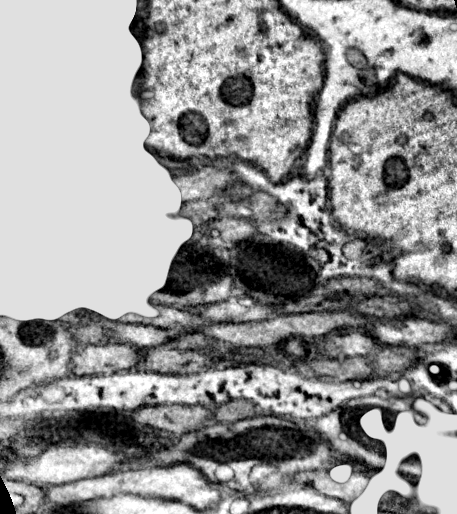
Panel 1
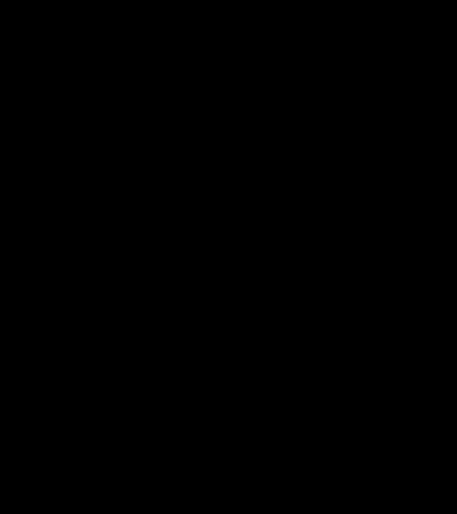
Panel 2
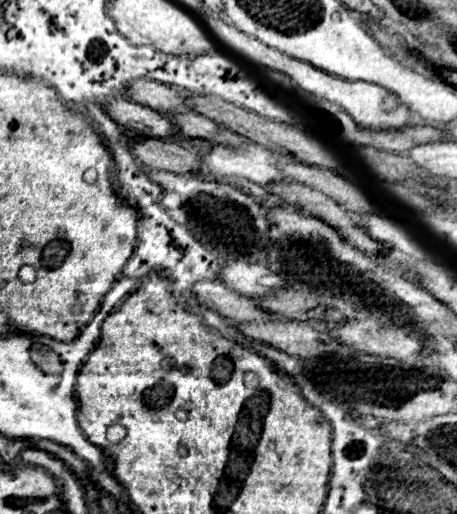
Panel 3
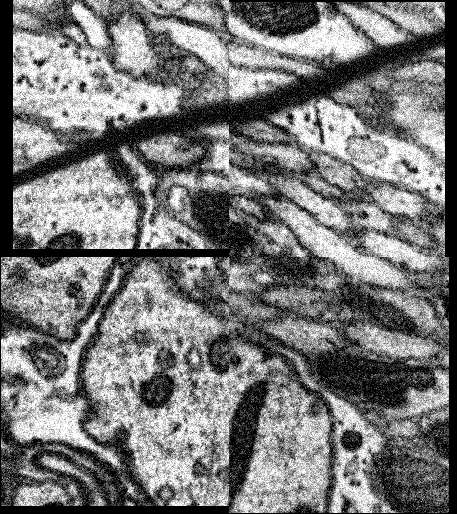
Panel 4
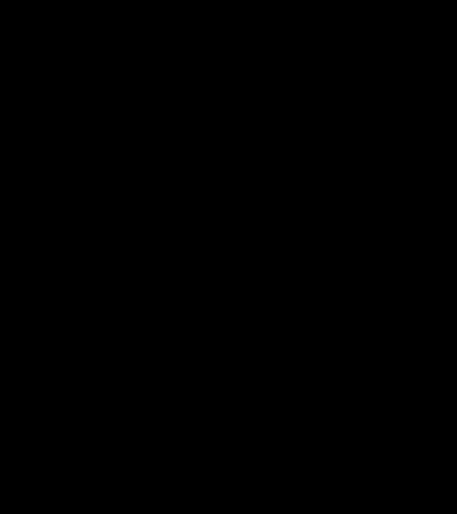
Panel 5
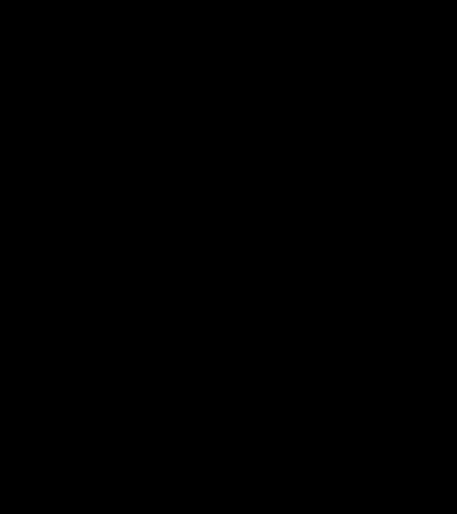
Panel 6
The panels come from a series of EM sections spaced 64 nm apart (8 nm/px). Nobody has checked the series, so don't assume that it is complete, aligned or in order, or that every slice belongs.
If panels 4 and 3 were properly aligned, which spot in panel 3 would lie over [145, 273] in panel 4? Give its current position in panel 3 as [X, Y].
[156, 279]

